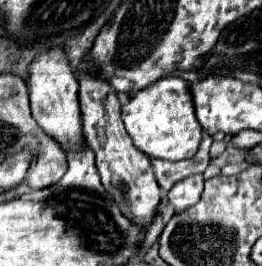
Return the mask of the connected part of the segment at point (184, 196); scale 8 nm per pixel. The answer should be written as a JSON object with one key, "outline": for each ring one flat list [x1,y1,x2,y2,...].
{"outline":[[191,175,187,179,181,179,173,185,173,189,167,193,169,203,175,207,175,213,183,213,185,209,193,207,203,193,203,175]]}

